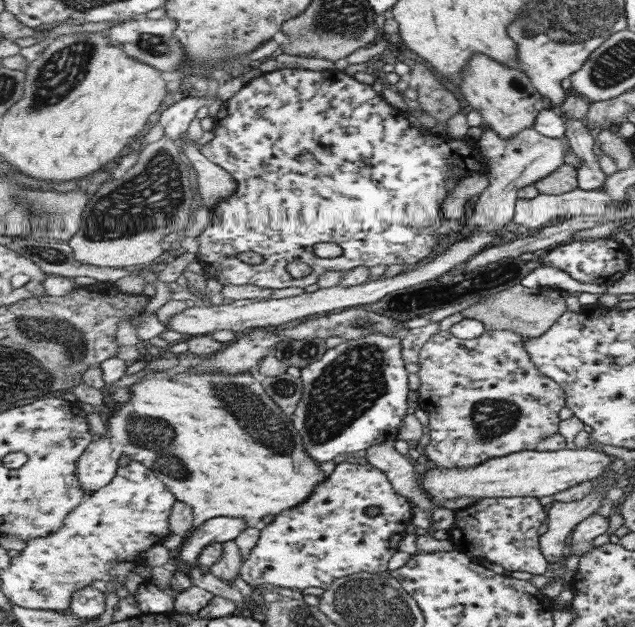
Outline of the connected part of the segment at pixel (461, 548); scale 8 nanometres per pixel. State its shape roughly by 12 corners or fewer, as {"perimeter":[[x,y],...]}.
{"perimeter":[[485,498],[456,511],[459,553],[544,574],[538,498]]}

